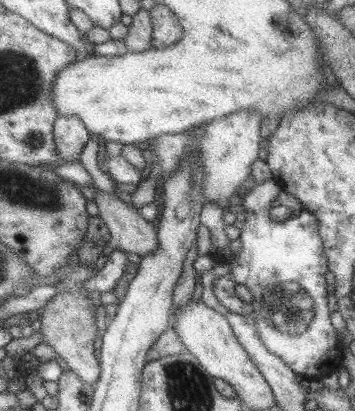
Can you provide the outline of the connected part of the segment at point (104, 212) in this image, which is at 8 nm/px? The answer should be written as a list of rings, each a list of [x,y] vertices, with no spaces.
[[[92,188],[97,215],[108,227],[110,235],[101,253],[103,257],[108,256],[113,249],[136,253],[143,257],[159,247],[155,234],[156,226],[151,221],[143,219],[135,207],[127,206],[119,197]]]

